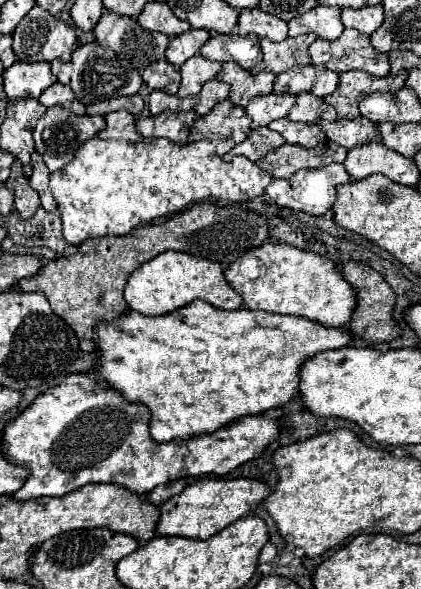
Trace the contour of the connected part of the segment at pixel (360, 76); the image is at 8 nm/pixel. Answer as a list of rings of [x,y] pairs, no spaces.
[[[345,71],[339,73],[339,85],[337,89],[325,97],[329,105],[337,109],[337,115],[341,119],[355,119],[359,117],[359,101],[373,93],[373,91],[391,91],[397,89],[399,77],[387,75],[387,77],[373,77],[365,71]]]

